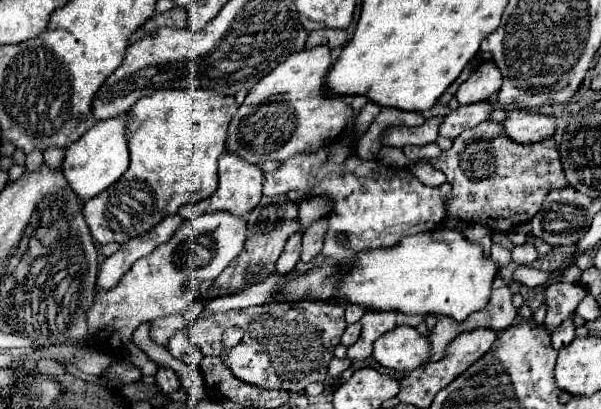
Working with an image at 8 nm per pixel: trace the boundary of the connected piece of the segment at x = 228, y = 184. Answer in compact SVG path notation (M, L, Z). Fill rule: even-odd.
M225 151L219 157L219 187L217 187L217 191L199 203L183 205L179 209L179 215L183 219L195 219L201 213L215 213L215 211L227 211L233 215L247 215L261 201L261 189L263 189L263 171L257 165L249 165L243 159L239 159L237 155Z

